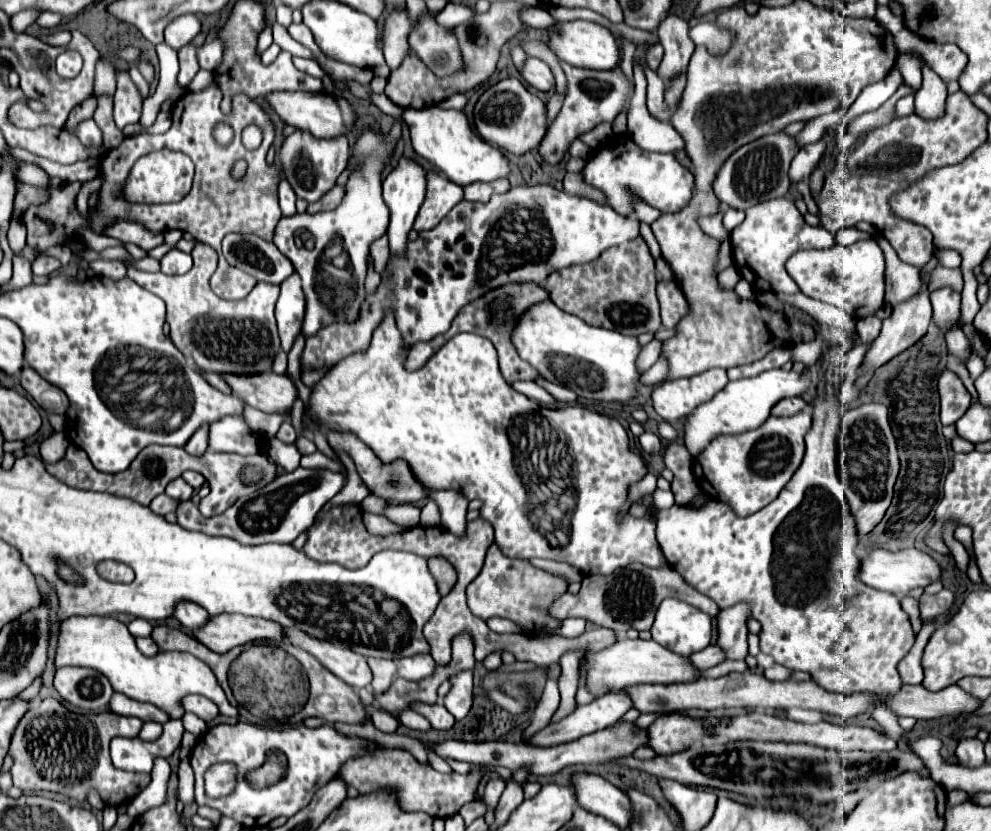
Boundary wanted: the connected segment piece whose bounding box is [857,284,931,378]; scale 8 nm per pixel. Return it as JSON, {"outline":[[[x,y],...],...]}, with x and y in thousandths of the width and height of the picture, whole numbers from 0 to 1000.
{"outline":[[[931,342],[931,351],[929,351],[925,359],[903,368],[901,375],[899,375],[899,380],[891,385],[891,395],[889,395],[887,407],[879,414],[877,424],[873,426],[873,431],[871,431],[871,436],[869,436],[867,445],[865,445],[867,455],[873,452],[875,448],[883,448],[883,445],[889,443],[891,438],[895,438],[897,433],[901,433],[903,428],[907,428],[909,424],[913,424],[915,419],[919,419],[919,416],[923,414],[923,409],[929,409],[929,407],[933,404],[933,400],[935,400],[937,387],[939,387],[939,363],[937,363],[935,344]]]}

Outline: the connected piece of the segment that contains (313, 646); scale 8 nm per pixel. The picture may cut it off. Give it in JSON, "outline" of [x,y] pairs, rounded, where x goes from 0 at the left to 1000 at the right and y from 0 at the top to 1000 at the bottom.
{"outline":[[[286,756],[286,768],[292,770],[296,777],[306,780],[308,785],[316,787],[332,809],[348,818],[352,826],[368,828],[374,823],[376,811],[370,801],[370,794],[362,789],[360,785],[356,785],[354,780],[316,768],[308,763],[306,758],[298,758],[298,756]]]}

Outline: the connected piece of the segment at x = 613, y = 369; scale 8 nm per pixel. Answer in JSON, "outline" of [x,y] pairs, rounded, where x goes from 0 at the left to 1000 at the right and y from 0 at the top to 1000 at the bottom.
{"outline":[[[556,361],[536,366],[528,380],[524,380],[522,392],[516,400],[516,414],[522,426],[544,448],[544,452],[576,467],[584,479],[610,484],[635,481],[645,465],[645,448],[641,440],[645,426],[643,407],[594,392],[582,380],[556,366]]]}

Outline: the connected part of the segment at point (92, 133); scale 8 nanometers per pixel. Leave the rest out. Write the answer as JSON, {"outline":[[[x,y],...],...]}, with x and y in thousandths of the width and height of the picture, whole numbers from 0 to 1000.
{"outline":[[[84,144],[84,147],[80,147],[78,154],[76,154],[76,161],[78,161],[78,166],[84,173],[90,173],[90,176],[102,176],[102,171],[104,171],[102,156],[96,149],[96,144]]]}

